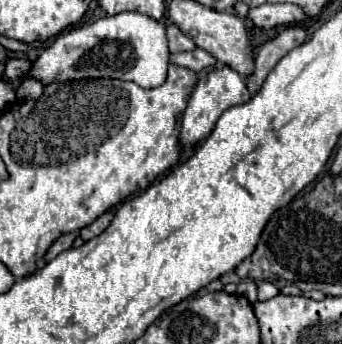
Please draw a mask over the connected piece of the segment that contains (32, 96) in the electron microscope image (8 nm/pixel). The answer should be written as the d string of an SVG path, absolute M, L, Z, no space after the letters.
M34 78L23 80L18 89L16 95L20 100L37 100L44 90L44 86L41 82Z

